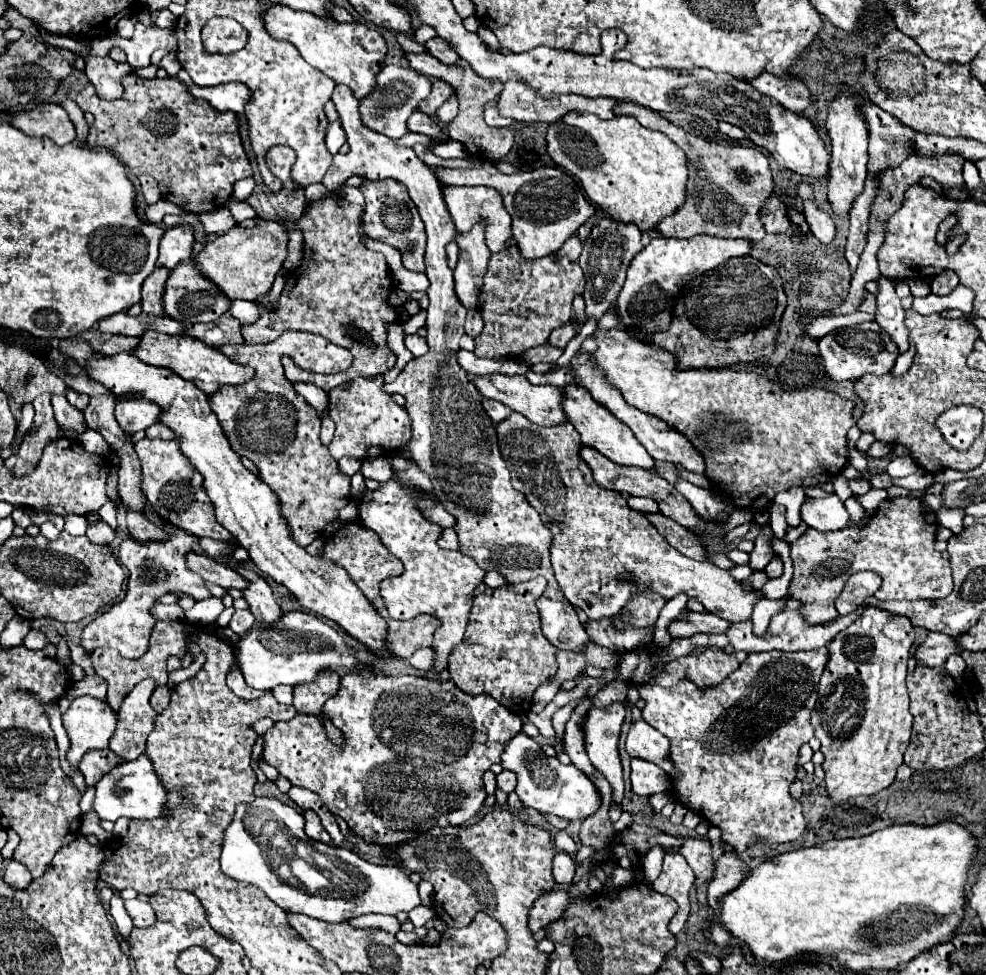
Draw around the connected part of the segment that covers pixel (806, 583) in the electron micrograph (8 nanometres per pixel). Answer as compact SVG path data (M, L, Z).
M886 498L886 500L882 500L874 518L870 520L870 524L866 528L844 528L844 530L834 530L834 532L818 532L814 528L808 528L806 540L798 540L794 544L794 550L798 546L798 548L806 548L806 552L802 554L804 560L798 558L798 554L794 554L796 574L788 586L788 594L790 594L790 598L800 602L798 612L810 626L828 626L836 618L840 618L834 602L840 596L844 582L860 570L874 570L882 576L884 582L875 593L878 600L920 600L920 598L936 600L936 598L944 598L954 588L954 582L952 582L952 574L950 574L950 562L944 560L940 556L940 552L934 550L936 528L938 528L936 512L928 510L928 506L924 506L924 502L920 502L918 498Z

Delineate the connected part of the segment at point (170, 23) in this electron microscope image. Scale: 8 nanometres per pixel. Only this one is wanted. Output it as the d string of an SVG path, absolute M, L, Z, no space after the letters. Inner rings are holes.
M168 8L160 10L160 14L156 18L156 26L158 28L174 28L174 22L176 22L176 16Z

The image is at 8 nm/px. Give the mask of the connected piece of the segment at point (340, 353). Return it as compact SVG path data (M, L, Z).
M284 332L278 340L268 344L236 344L218 350L232 362L254 368L256 374L244 384L218 388L210 396L210 406L232 450L238 456L250 458L260 470L258 476L278 494L280 512L292 536L302 536L302 546L308 546L324 526L337 520L340 510L348 506L350 478L338 470L338 462L320 442L320 418L314 408L296 394L292 384L286 382L280 358L290 356L296 366L308 372L336 374L352 364L352 354L310 332Z

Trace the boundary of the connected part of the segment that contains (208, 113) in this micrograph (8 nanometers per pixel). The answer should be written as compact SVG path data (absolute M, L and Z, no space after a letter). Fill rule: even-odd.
M128 74L122 84L124 84L124 96L116 102L106 102L98 98L92 84L80 90L80 94L76 96L76 104L84 112L92 112L96 118L94 124L90 126L90 134L86 140L88 148L108 150L118 160L124 160L124 164L134 176L150 174L158 182L162 198L180 206L186 212L204 214L224 208L232 194L234 182L252 176L250 162L240 142L236 114L218 112L200 98L198 100L188 98L184 84L180 84L176 78L142 80L142 78L132 78Z

